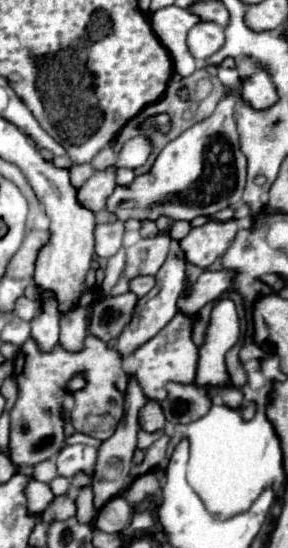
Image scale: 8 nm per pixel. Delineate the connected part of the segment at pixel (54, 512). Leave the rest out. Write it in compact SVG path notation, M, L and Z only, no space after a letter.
M55 496L53 504L49 504L49 508L45 508L43 520L67 520L67 518L75 516L75 512L77 512L77 506L75 506L73 496Z

